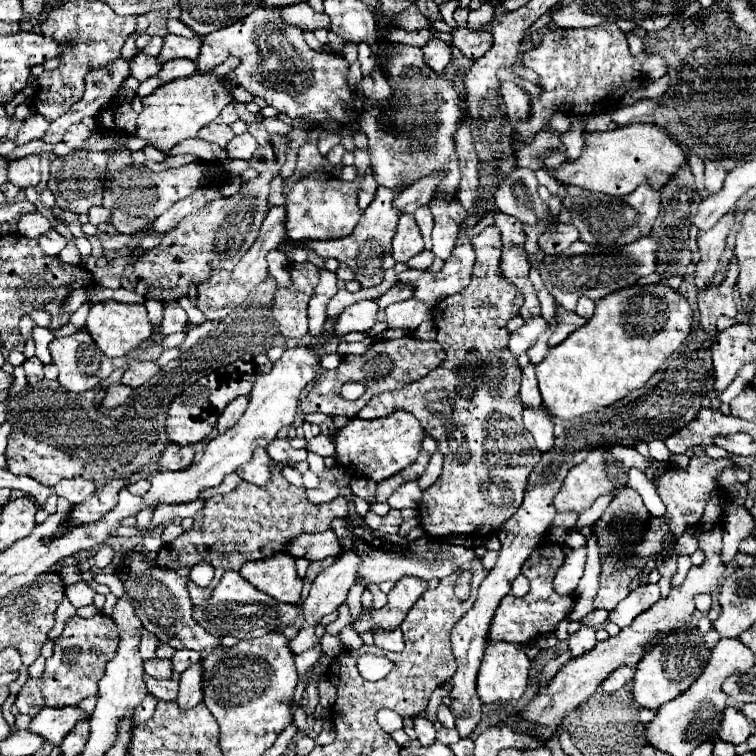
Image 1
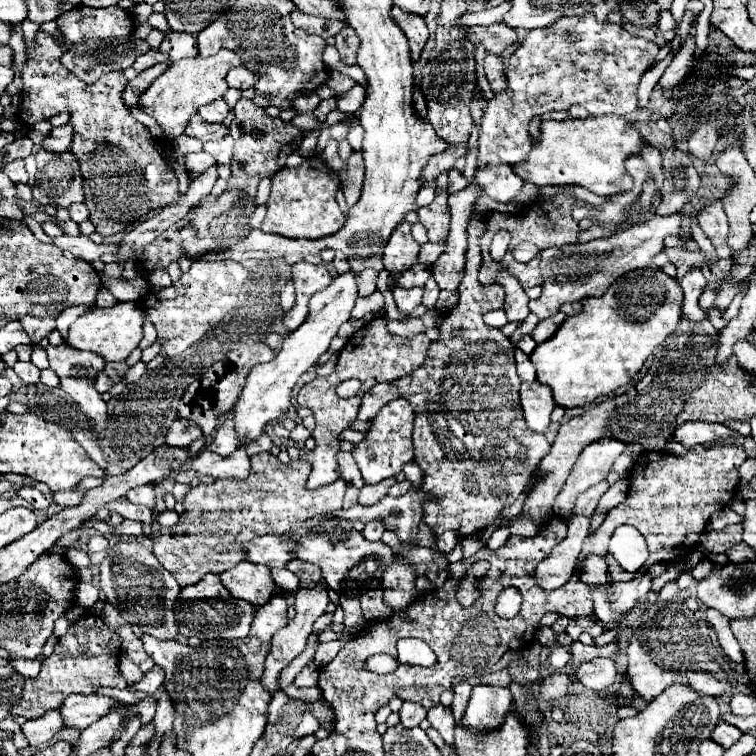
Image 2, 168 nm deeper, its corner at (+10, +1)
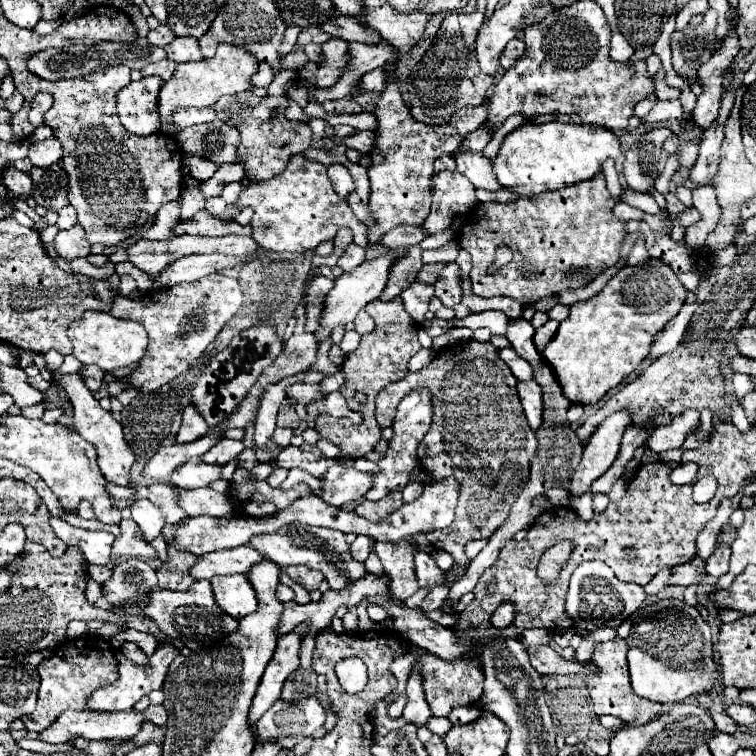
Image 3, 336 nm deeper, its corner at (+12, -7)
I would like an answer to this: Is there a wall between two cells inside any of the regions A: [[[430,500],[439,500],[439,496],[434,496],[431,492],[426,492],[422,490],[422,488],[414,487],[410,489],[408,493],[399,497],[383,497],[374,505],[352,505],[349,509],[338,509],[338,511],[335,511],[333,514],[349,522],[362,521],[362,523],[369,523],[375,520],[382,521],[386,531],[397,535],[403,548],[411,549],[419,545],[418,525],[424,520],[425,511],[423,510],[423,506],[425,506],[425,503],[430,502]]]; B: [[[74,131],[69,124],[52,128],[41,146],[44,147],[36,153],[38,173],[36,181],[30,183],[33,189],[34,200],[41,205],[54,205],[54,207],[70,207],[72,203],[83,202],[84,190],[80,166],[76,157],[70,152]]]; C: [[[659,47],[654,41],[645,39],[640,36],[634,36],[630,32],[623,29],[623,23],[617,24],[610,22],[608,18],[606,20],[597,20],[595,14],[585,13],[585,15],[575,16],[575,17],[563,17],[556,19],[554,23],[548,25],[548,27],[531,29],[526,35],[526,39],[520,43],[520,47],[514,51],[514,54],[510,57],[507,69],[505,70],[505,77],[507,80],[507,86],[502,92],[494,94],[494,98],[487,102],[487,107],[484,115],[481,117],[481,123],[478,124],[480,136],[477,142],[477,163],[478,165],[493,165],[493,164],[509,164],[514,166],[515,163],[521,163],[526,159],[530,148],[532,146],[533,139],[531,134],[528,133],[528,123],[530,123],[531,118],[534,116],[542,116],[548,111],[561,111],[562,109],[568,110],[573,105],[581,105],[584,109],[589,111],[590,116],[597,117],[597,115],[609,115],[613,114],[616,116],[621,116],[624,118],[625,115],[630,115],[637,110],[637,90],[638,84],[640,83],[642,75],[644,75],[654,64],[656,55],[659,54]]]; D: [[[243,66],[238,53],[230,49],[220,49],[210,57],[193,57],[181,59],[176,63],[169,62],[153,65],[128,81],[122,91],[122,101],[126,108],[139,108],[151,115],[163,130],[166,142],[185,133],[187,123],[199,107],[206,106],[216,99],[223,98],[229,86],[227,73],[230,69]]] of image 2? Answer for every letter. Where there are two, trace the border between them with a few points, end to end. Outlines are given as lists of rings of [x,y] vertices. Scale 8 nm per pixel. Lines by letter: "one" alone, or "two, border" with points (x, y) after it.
A: one
B: two, border (43, 149), (52, 152), (69, 150)
C: one
D: two, border (169, 64), (141, 94), (138, 102), (139, 108)

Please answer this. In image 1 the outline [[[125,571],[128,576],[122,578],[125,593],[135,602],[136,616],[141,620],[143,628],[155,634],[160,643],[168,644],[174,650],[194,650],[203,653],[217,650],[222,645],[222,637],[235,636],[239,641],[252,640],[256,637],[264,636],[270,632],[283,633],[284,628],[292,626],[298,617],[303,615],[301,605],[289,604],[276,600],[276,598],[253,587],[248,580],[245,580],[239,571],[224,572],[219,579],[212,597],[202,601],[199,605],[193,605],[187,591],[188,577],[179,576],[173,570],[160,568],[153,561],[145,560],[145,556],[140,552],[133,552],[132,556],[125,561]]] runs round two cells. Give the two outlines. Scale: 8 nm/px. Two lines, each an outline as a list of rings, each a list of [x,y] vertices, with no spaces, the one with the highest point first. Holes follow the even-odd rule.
[[[133,552],[126,559],[125,571],[128,576],[122,578],[122,581],[125,593],[135,602],[136,616],[141,620],[143,628],[155,634],[160,643],[168,644],[174,650],[194,650],[200,655],[223,647],[222,637],[206,631],[193,617],[193,604],[187,591],[188,577],[156,566],[153,561],[145,560],[140,552]]]
[[[239,571],[224,572],[212,592],[212,597],[199,605],[193,605],[193,617],[206,631],[221,637],[235,636],[239,641],[252,640],[270,632],[283,633],[284,628],[292,626],[302,615],[301,605],[276,600],[253,587]]]

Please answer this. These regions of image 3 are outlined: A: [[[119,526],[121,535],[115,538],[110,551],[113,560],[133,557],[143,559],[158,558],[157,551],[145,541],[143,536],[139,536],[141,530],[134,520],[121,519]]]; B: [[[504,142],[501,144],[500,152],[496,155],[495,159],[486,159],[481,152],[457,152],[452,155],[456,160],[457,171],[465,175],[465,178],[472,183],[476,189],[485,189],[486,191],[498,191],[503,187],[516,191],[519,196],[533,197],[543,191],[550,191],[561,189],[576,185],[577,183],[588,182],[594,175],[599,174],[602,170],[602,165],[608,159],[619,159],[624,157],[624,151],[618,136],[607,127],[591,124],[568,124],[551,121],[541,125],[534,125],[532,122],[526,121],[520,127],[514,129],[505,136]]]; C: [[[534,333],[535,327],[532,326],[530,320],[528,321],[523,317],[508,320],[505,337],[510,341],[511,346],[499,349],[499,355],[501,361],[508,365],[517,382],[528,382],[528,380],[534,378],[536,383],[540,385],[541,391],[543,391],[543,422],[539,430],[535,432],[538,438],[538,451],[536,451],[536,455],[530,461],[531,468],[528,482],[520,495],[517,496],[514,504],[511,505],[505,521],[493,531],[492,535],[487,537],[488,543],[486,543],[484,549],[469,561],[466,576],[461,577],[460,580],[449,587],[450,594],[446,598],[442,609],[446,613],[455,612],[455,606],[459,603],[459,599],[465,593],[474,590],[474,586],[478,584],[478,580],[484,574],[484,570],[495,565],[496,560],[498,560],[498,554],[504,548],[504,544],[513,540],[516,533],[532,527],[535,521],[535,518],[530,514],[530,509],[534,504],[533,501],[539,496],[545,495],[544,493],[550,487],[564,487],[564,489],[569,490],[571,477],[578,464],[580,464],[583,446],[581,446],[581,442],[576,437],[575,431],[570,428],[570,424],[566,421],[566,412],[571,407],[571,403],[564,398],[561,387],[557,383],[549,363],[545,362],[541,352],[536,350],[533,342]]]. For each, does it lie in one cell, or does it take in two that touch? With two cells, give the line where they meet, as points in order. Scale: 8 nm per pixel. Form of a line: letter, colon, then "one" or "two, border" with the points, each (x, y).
A: one
B: two, border (492, 160), (493, 172), (497, 182), (502, 187)
C: two, border (511, 345), (531, 367), (533, 377)

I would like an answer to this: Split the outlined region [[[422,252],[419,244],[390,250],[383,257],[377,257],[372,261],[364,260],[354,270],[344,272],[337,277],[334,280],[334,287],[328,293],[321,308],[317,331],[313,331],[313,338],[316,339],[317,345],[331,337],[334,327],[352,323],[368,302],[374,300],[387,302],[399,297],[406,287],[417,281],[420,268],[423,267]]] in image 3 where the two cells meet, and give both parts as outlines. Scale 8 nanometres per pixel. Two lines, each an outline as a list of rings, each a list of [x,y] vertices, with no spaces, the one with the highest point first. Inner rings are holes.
[[[419,244],[412,245],[406,248],[403,256],[391,263],[387,283],[377,300],[391,301],[399,297],[406,287],[417,281],[420,268],[423,267],[422,252]]]
[[[398,248],[390,250],[383,257],[377,257],[372,261],[362,262],[354,270],[344,272],[334,280],[334,287],[330,290],[325,298],[323,307],[321,308],[321,314],[317,331],[313,331],[313,338],[316,339],[317,345],[320,345],[326,339],[329,339],[334,327],[338,325],[346,325],[352,323],[357,317],[358,312],[368,305],[368,302],[377,300],[387,283],[388,272],[391,267],[391,263],[394,263],[396,259],[403,256],[406,248]]]

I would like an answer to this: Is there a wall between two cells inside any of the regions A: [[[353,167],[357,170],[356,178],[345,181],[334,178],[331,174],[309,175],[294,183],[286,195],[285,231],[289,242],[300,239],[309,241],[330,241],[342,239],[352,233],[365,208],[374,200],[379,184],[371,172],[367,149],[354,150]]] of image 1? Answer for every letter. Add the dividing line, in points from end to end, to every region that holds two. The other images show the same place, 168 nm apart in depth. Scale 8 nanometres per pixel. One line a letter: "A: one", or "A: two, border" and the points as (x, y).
A: two, border (368, 168), (357, 191), (357, 205), (363, 210)

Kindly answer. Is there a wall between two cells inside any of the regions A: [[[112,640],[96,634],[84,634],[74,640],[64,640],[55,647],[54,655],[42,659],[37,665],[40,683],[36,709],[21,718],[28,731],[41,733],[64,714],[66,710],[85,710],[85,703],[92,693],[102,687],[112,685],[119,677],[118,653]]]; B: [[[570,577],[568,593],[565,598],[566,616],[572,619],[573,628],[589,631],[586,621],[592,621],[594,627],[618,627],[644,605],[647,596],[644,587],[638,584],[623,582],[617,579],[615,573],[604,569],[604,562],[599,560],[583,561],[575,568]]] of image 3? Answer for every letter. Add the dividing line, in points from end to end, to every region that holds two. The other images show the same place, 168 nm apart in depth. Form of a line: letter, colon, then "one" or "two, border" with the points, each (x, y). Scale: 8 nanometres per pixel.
A: one
B: one

